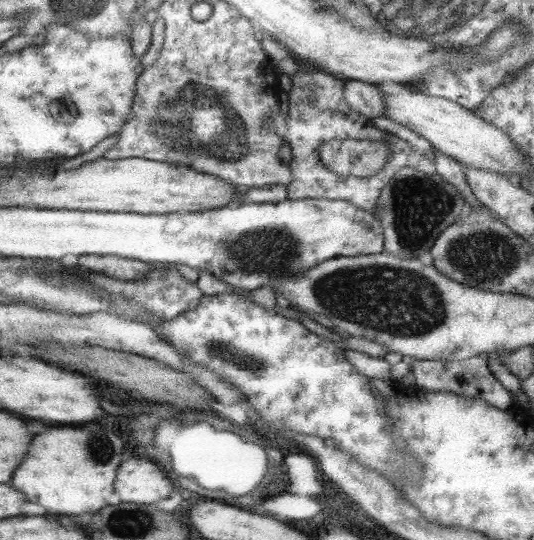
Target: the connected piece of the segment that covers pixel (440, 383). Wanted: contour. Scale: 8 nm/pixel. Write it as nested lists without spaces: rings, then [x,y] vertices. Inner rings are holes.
[[[483,355],[456,361],[415,360],[412,364],[412,372],[417,387],[434,392],[452,392],[469,398],[480,398],[500,410],[515,408],[510,390],[492,374],[487,357]]]

